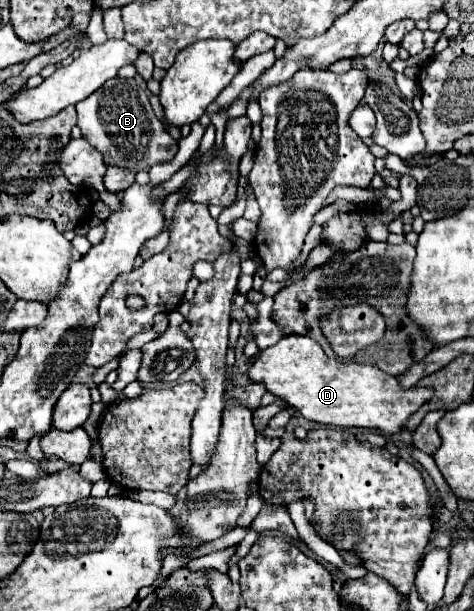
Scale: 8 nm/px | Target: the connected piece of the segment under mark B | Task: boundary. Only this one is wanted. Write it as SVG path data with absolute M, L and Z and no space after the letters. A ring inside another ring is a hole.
M108 80L98 92L78 102L76 112L82 136L88 138L94 148L102 150L106 164L118 164L138 172L148 170L156 162L172 160L176 154L174 146L170 146L172 136L154 116L148 96L144 90L138 88L136 80Z

